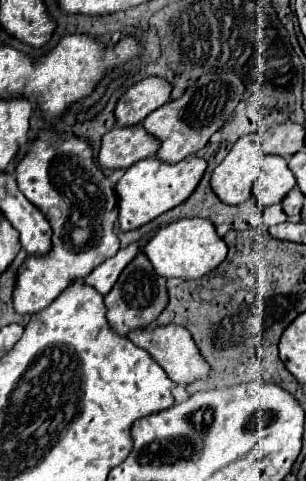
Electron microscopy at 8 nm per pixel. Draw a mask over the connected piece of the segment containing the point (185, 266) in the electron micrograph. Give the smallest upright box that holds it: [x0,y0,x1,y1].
[145,218,227,280]

